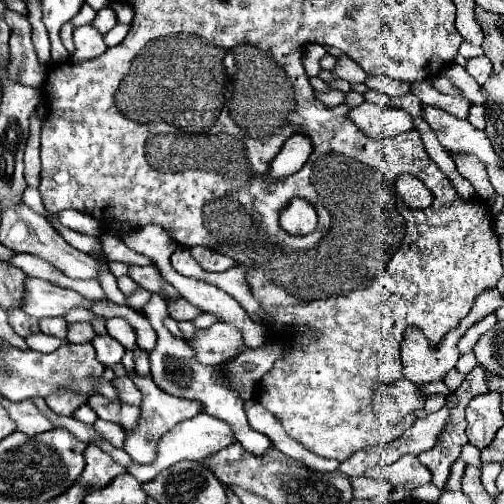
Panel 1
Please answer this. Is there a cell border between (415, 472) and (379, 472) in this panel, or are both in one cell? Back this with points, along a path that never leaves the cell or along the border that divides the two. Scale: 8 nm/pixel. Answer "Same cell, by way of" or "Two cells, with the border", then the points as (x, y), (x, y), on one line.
Same cell, by way of (397, 474)

